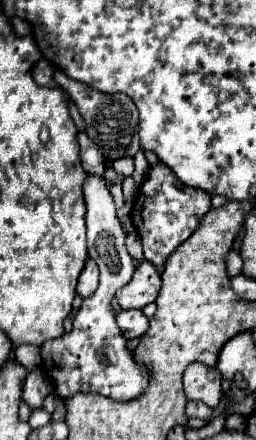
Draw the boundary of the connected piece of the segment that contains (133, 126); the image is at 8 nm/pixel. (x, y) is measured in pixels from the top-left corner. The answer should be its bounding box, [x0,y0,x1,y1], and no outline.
[53,71,141,161]

